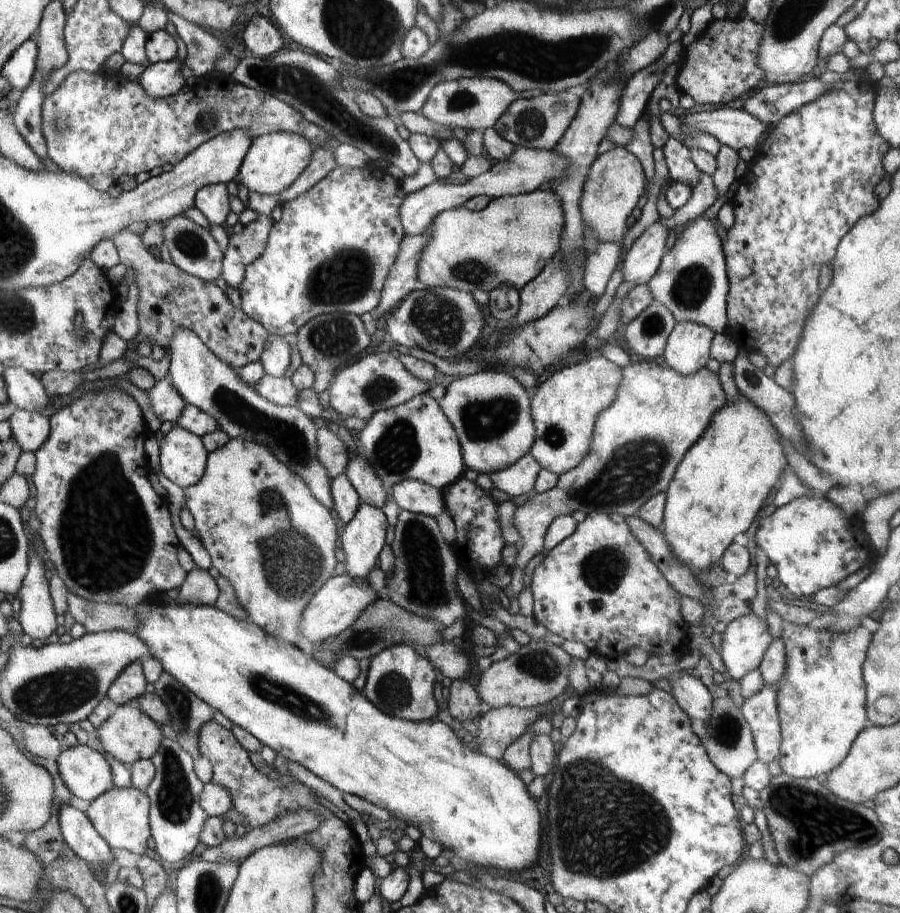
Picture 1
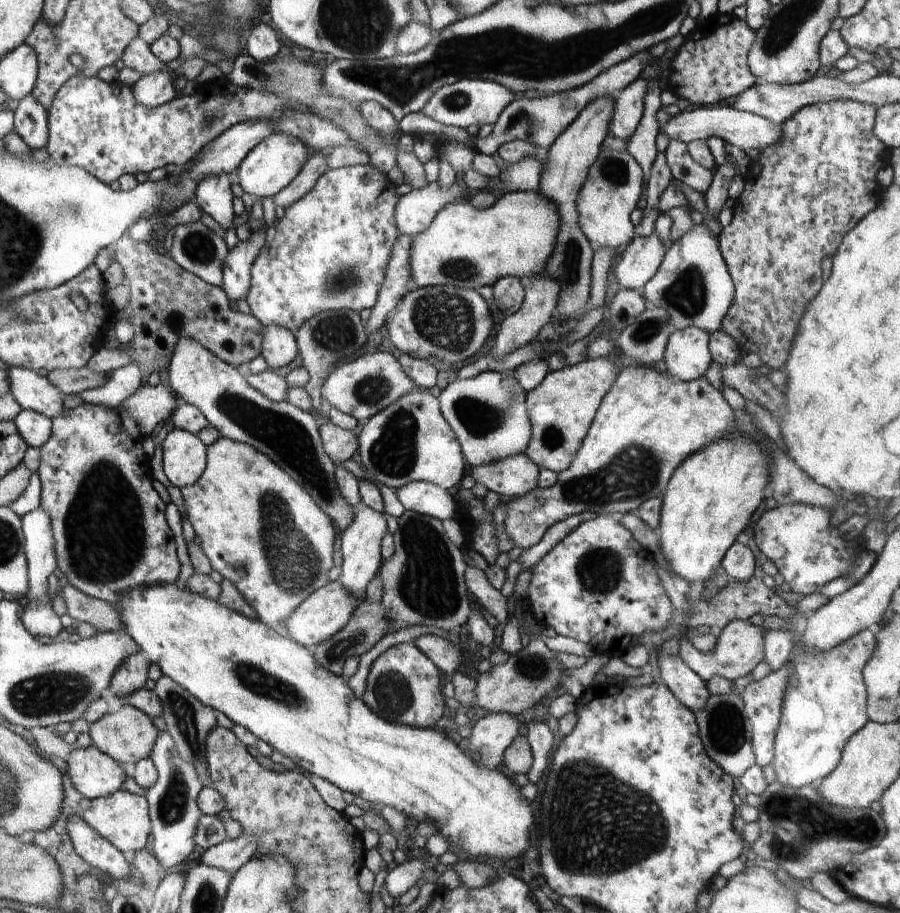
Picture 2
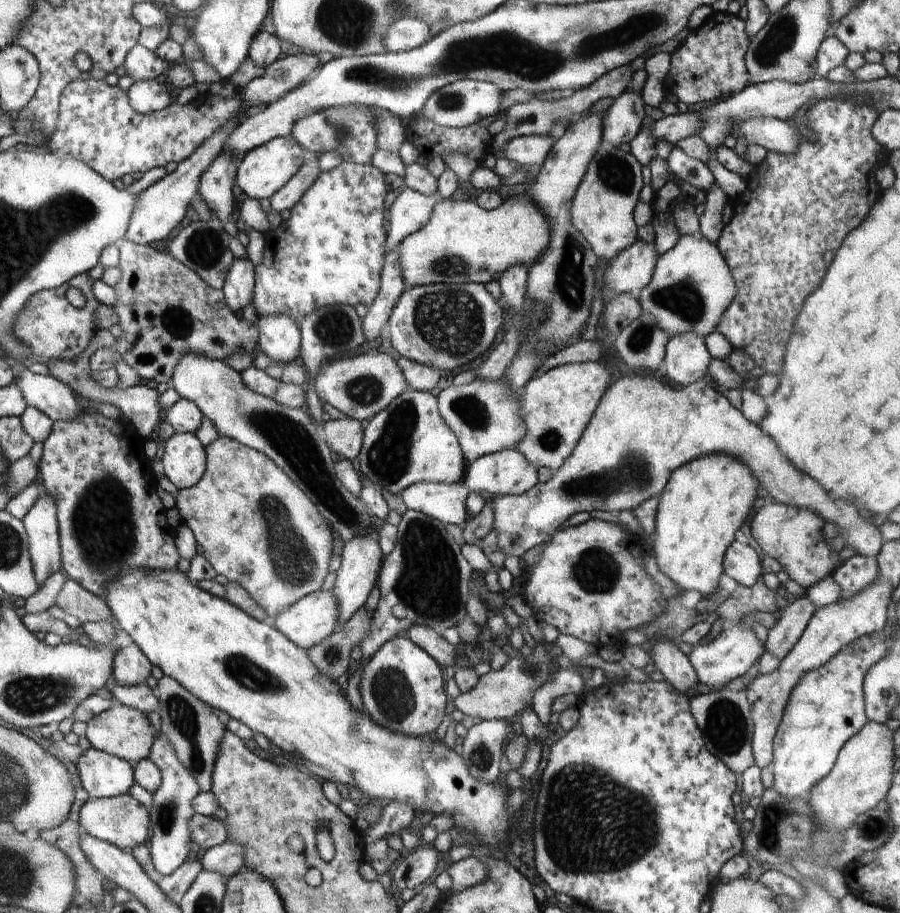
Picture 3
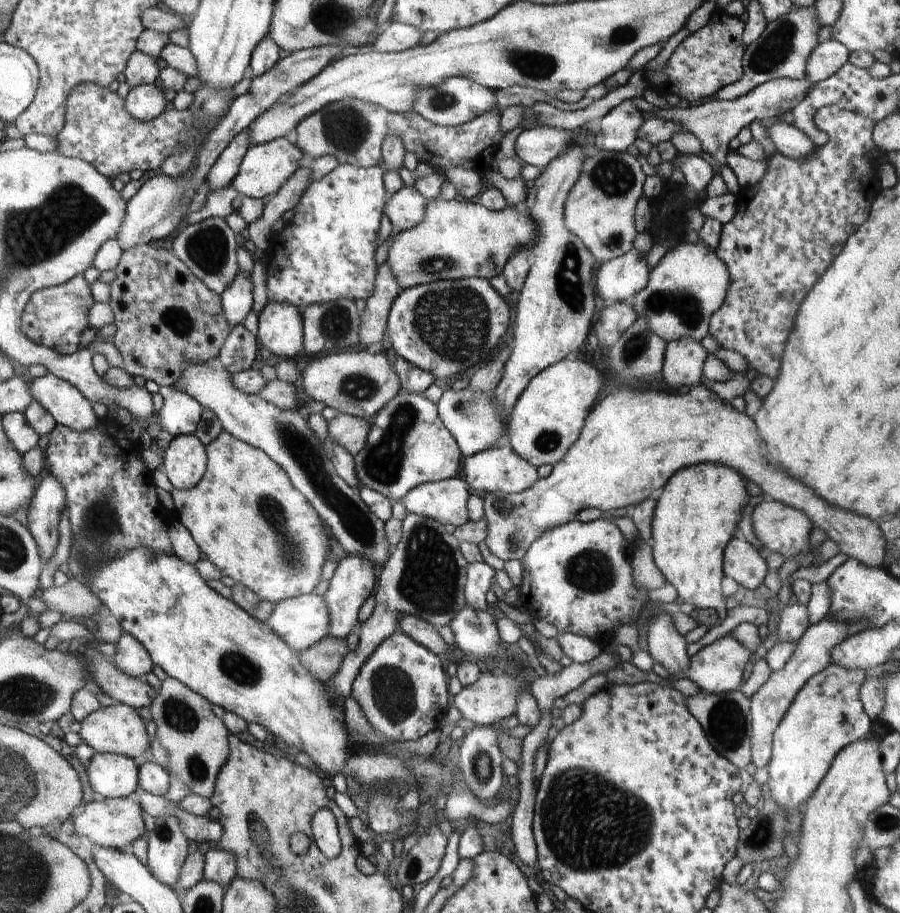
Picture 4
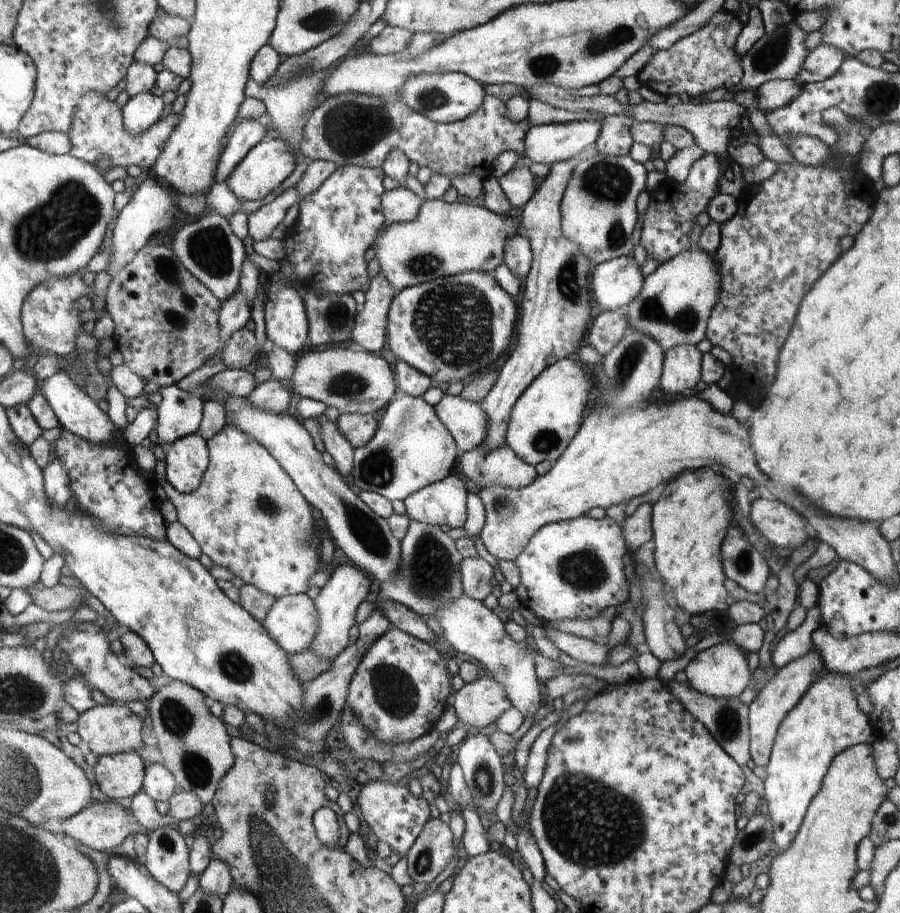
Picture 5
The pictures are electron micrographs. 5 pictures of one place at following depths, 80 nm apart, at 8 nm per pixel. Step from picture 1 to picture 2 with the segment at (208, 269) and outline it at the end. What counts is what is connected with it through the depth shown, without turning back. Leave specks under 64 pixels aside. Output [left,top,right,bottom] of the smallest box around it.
[170,221,228,285]

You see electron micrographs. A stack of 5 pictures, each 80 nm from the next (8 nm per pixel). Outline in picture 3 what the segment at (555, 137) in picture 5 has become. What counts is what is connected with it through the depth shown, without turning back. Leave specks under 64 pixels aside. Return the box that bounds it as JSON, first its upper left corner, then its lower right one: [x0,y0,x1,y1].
[504,134,554,169]

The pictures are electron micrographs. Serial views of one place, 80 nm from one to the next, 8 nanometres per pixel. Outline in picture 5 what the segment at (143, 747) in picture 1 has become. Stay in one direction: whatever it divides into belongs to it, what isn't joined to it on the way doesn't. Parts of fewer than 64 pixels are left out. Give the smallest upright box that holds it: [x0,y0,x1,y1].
[76,705,144,757]

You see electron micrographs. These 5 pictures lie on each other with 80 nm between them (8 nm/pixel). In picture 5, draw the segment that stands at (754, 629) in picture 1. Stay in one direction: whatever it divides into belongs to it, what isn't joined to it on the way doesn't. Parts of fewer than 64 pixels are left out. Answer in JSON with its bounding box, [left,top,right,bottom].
[684,641,752,698]

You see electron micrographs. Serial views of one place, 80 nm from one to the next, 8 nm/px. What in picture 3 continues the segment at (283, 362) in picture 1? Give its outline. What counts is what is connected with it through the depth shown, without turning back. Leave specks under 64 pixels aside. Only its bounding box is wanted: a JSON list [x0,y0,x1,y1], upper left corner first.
[258,316,301,364]

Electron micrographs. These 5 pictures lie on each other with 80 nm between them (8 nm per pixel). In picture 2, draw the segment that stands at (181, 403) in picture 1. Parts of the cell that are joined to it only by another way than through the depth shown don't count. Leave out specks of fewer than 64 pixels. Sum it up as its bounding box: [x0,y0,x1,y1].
[122,383,180,434]

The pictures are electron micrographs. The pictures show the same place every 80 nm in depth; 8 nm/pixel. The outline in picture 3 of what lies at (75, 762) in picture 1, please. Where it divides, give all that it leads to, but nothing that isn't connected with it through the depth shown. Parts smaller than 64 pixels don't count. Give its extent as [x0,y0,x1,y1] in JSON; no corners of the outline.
[76,747,136,799]

